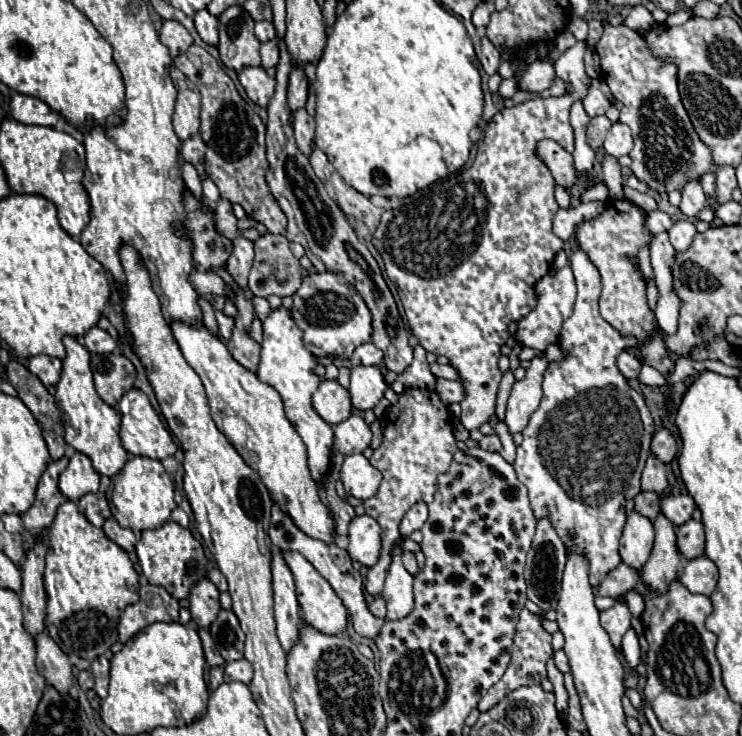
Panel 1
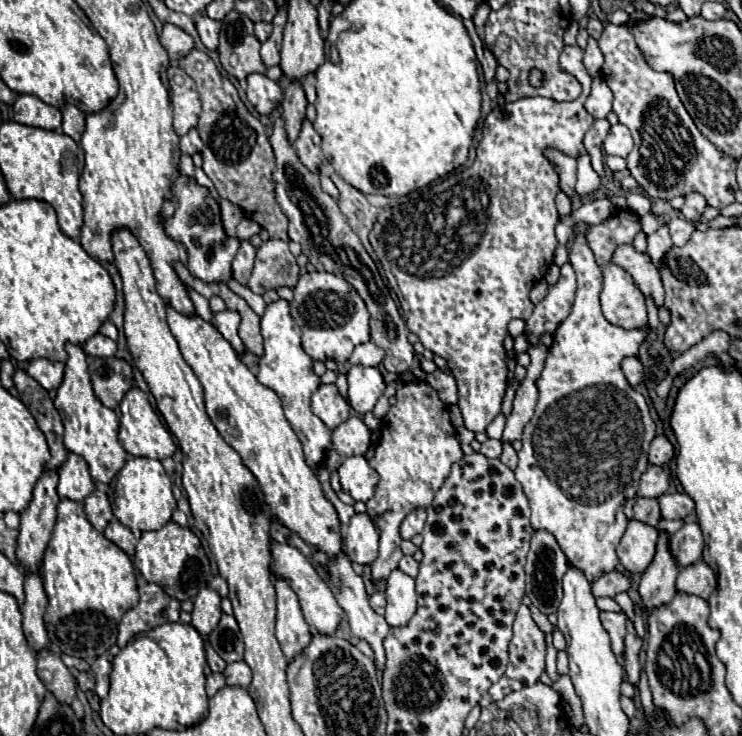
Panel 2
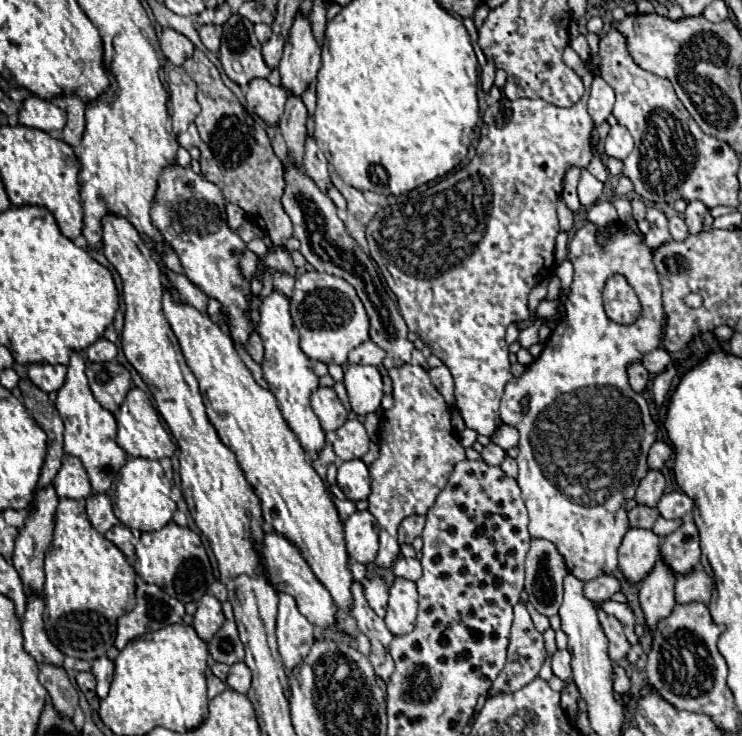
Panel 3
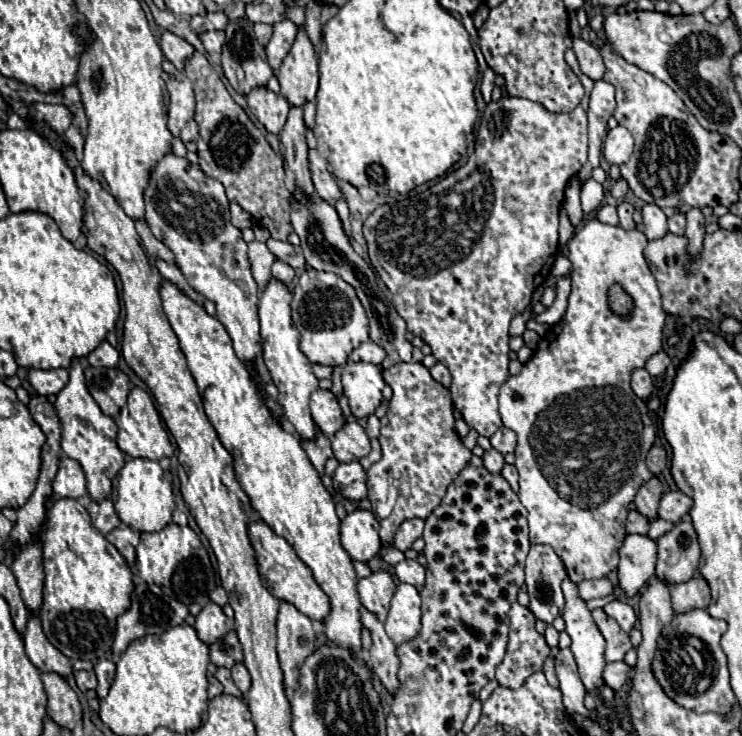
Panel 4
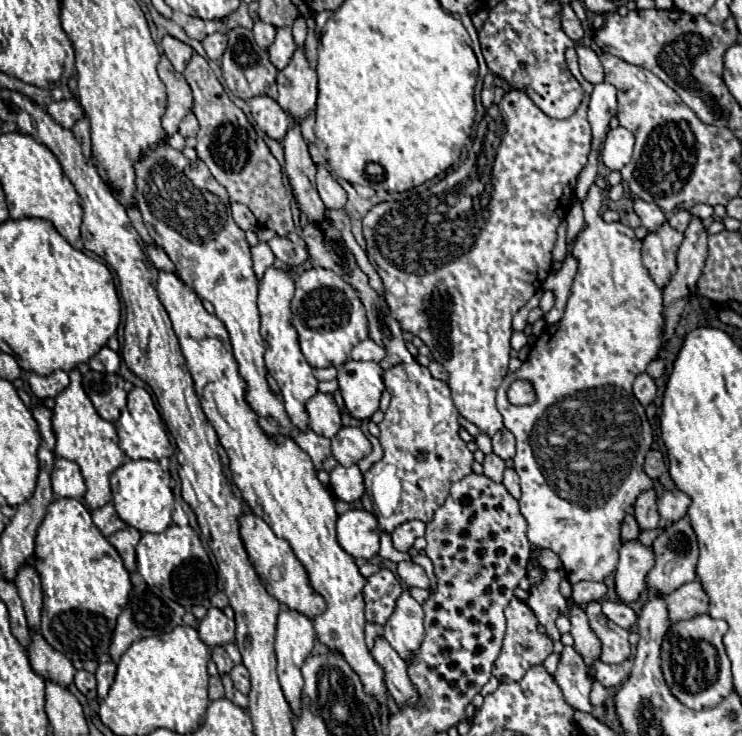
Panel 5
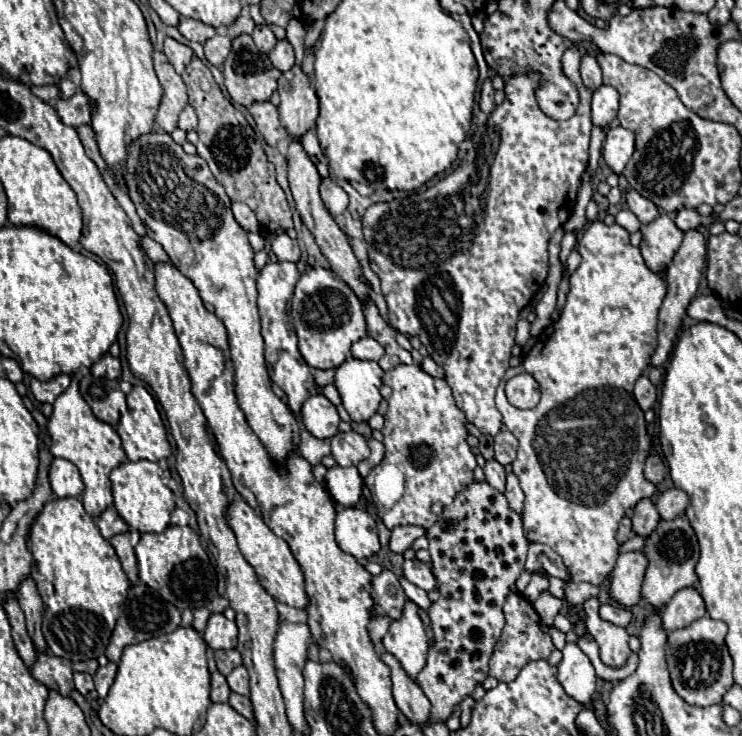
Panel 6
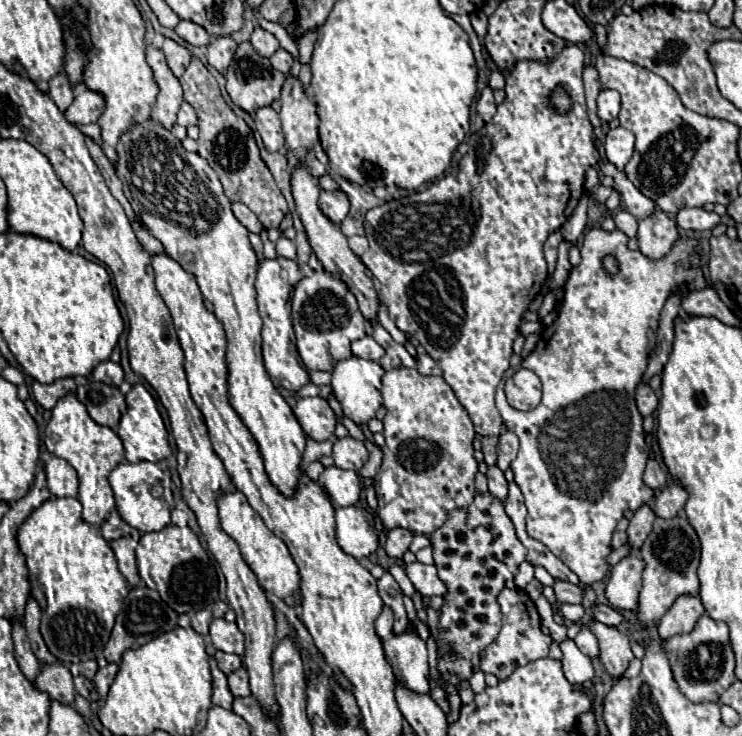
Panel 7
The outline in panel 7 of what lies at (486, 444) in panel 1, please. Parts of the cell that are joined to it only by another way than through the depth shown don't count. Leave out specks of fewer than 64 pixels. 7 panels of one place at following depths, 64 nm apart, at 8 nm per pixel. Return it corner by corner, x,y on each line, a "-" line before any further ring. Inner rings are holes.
490,466
488,472
486,472
486,478
488,478
488,490
496,498
506,500
506,496
508,496
508,482
504,478
504,472
498,466

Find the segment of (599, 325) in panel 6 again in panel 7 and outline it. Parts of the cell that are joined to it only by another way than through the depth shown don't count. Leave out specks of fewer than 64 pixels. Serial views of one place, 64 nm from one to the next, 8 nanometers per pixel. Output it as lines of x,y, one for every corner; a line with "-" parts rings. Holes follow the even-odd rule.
590,228
586,234
584,234
584,244
580,246
580,254
582,254
582,262
572,268
570,272
570,278
566,280
564,284
564,300
562,300
562,308
560,308
560,314
558,318
546,326
540,334
540,340
536,344
536,348
522,360
522,368
530,368
542,382
542,388
544,388
544,396
542,396
542,402
540,406
536,406
534,410
528,410
528,412
520,412
520,410
514,410
510,408
510,404
506,402
506,394
504,394
504,382
498,384
496,388
496,408
506,424
506,428
510,432
514,432
520,440
520,450
518,450
518,458
512,462
512,472
514,472
514,482
520,486
522,494
524,494
524,500
526,500
526,508
528,508
528,516
526,516
526,532
528,536
540,540
542,544
546,544
578,578
582,584
590,586
598,580
602,580
608,572
610,572
610,564
606,562
608,554
612,552
612,532
618,524
618,520
624,516
626,510
638,510
640,504
644,502
650,502
652,496
654,496
654,490
648,488
644,482
642,482
642,474
644,474
644,466
646,466
646,460
648,460
648,448
646,448
646,440
644,440
644,430
642,430
642,416
636,408
636,400
634,400
634,392
636,392
636,386
638,382
642,380
642,374
646,372
646,364
648,364
648,356
652,352
652,348
656,348
656,330
658,330
658,316
660,316
660,310
664,306
664,300
668,298
670,290
674,288
676,280
688,280
696,286
696,290
702,290
706,284
704,284
704,276
702,276
702,270
700,270
700,258
698,258
698,242
696,238
680,238
672,252
660,260
648,260
640,250
628,250
628,236
624,232
620,232
618,228
612,230
612,232
606,232
602,228
-
688,248
696,248
696,252
692,252
692,256
688,256
-
606,256
614,256
616,264
618,264
618,272
616,274
608,274
602,266
604,258
-
684,256
688,256
688,260
696,260
696,268
680,268
680,260
684,260

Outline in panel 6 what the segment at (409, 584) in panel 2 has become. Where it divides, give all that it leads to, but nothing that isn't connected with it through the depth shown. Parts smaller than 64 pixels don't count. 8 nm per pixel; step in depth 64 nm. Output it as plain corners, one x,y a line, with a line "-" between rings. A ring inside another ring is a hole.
404,602
402,616
392,620
382,644
388,652
392,652
408,672
416,680
416,672
424,668
424,648
428,648
428,638
424,630
424,622
420,618
420,608
412,602

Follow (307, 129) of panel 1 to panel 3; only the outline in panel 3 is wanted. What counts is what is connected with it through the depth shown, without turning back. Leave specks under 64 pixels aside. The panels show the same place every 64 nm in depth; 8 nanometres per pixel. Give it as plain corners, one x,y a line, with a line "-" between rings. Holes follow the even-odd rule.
306,134
306,142
304,142
302,166
308,172
308,176
312,176
312,180
316,180
320,190
326,192
328,182
330,182
330,176
328,176
328,170
326,170
328,162
326,162
326,156
322,154
322,150
316,146
316,140
308,134

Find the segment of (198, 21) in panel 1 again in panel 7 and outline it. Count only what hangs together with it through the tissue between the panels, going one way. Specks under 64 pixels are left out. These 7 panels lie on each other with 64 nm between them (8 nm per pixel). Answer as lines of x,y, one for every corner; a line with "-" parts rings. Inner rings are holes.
216,36
206,50
208,64
224,74
232,62
232,52
236,52
236,42
230,36

